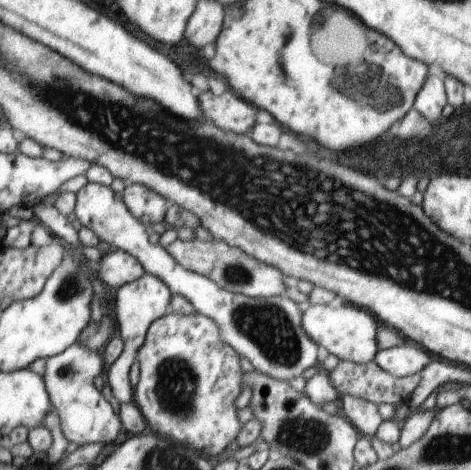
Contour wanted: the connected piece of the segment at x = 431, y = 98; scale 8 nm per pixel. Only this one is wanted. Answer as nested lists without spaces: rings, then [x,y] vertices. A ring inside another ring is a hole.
[[[431,66],[427,82],[415,98],[415,109],[430,123],[440,118],[442,108],[447,104],[446,77],[440,66]]]

